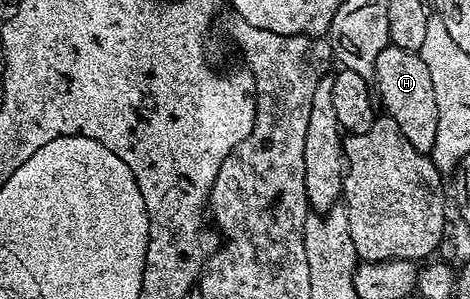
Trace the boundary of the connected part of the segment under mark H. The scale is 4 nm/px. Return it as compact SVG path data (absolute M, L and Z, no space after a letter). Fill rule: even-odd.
M387 47L375 60L371 77L375 94L383 107L384 115L392 116L401 128L403 138L415 146L415 150L429 154L435 146L435 133L439 130L439 106L435 106L435 86L431 86L431 74L420 54Z

